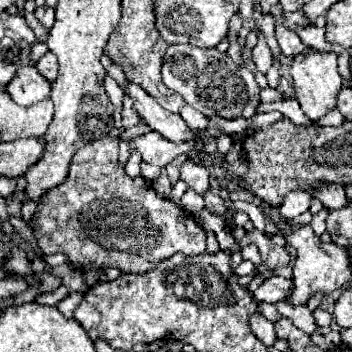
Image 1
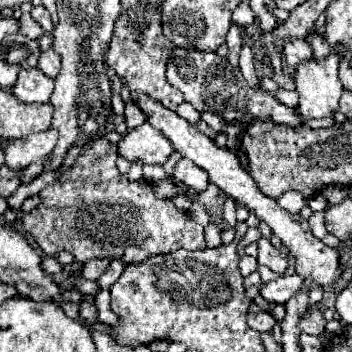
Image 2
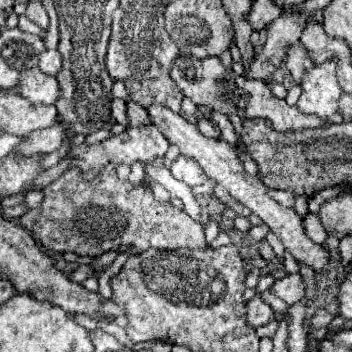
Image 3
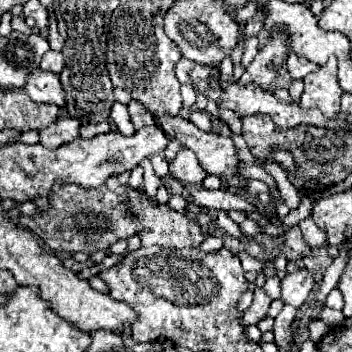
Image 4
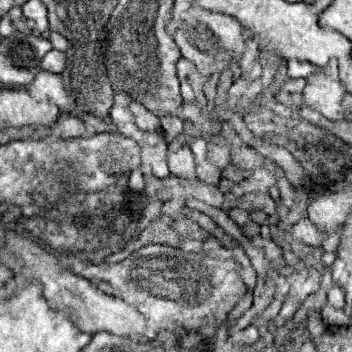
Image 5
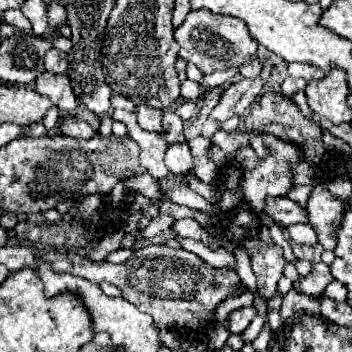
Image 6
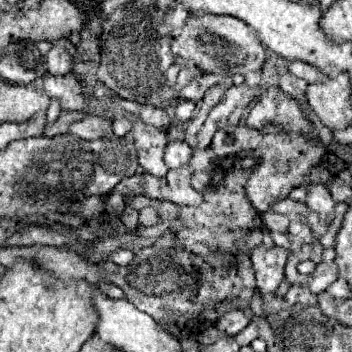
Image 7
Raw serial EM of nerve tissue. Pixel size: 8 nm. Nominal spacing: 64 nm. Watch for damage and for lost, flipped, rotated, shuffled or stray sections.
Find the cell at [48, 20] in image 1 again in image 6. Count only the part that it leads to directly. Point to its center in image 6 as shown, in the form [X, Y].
[35, 10]

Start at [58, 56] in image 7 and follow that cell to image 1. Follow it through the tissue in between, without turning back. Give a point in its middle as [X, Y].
[48, 67]

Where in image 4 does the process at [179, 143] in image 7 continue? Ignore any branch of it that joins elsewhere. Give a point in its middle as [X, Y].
[185, 166]

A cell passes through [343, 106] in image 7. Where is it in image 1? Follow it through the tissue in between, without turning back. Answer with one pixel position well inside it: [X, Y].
[316, 79]

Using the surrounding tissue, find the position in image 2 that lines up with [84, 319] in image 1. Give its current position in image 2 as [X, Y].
[84, 319]

